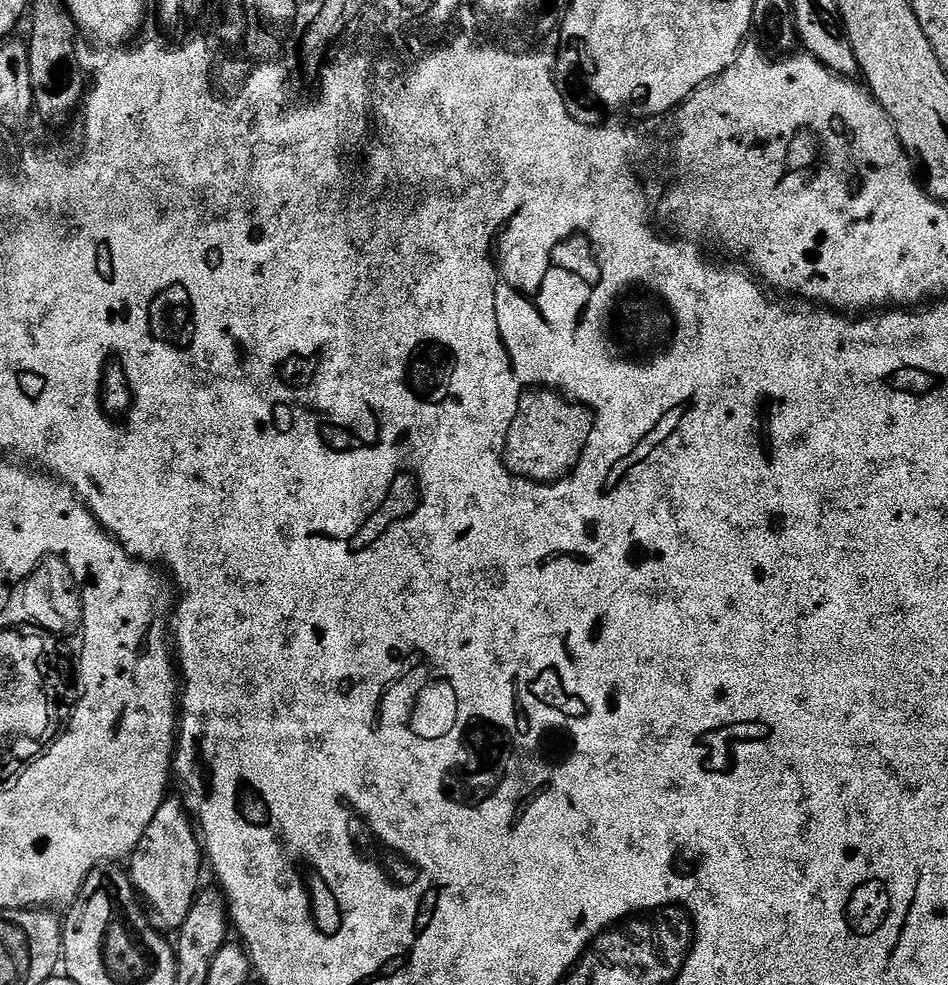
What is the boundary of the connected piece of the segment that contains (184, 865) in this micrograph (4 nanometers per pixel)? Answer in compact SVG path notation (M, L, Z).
M165 798L162 806L158 806L158 814L146 826L146 834L142 834L130 857L132 887L146 905L151 919L164 930L179 930L182 922L186 922L186 914L190 914L202 888L200 867L206 864L197 825L183 803L172 799Z

